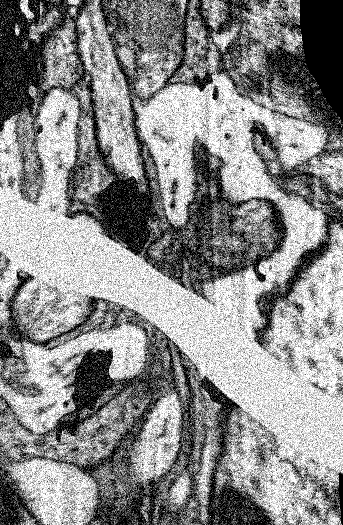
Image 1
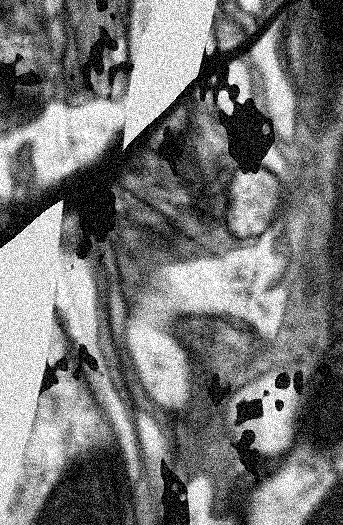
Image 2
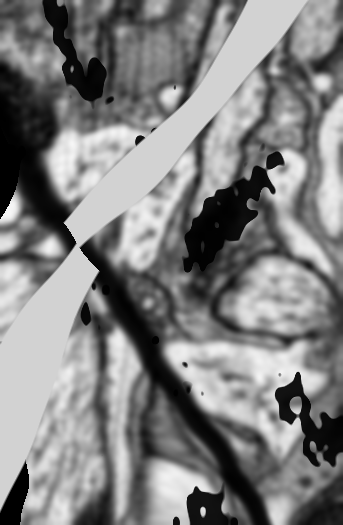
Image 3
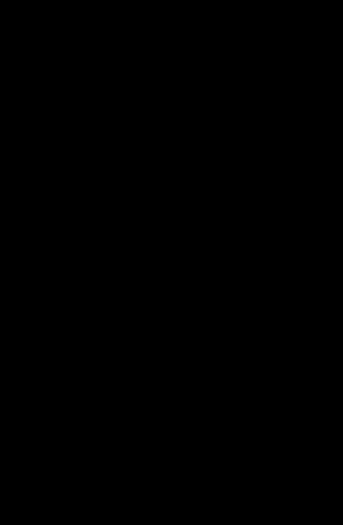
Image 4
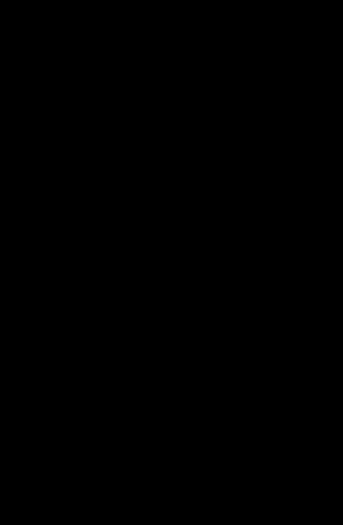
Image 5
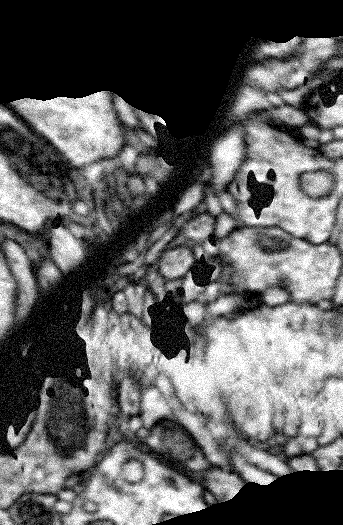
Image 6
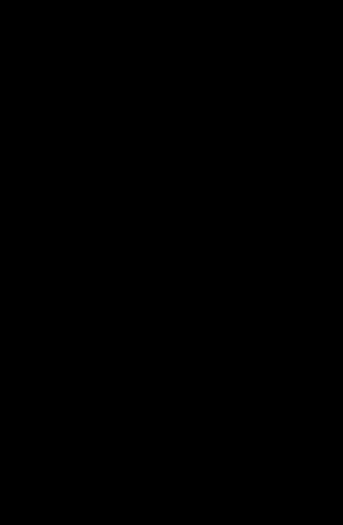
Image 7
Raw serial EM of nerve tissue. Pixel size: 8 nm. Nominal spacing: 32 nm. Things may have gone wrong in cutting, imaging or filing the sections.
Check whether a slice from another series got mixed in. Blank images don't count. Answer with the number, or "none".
6

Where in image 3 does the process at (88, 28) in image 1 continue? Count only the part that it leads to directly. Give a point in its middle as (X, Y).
(240, 109)

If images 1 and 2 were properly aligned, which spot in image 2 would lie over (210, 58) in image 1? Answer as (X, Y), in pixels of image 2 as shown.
(63, 87)

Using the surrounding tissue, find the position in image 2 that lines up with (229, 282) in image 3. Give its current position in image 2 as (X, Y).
(227, 202)

